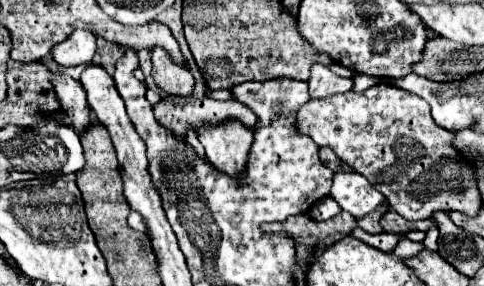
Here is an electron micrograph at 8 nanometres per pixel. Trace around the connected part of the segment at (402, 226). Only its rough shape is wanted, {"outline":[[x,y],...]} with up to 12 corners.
{"outline":[[393,210],[381,218],[385,232],[427,230],[433,220],[407,222]]}

